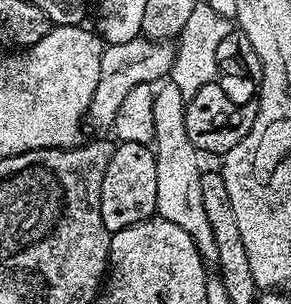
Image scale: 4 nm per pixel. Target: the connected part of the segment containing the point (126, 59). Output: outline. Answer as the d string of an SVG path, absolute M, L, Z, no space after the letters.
M137 38L130 42L108 44L100 63L100 81L94 92L92 104L88 108L90 120L100 128L111 129L118 114L118 106L122 106L122 98L126 98L126 94L130 94L134 86L163 81L172 69L175 56L175 47L166 40Z

